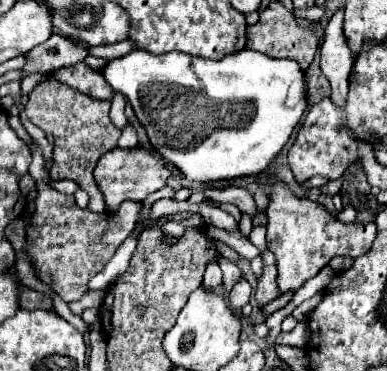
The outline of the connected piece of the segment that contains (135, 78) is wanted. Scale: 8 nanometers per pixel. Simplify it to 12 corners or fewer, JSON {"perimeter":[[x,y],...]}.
{"perimeter":[[137,52],[99,72],[195,182],[263,172],[297,60]]}

